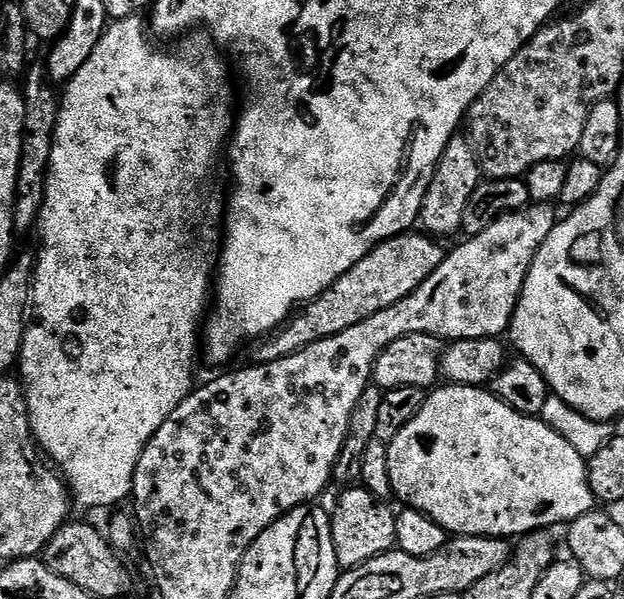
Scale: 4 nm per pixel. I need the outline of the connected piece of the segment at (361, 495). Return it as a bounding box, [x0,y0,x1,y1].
[329,485,398,569]

